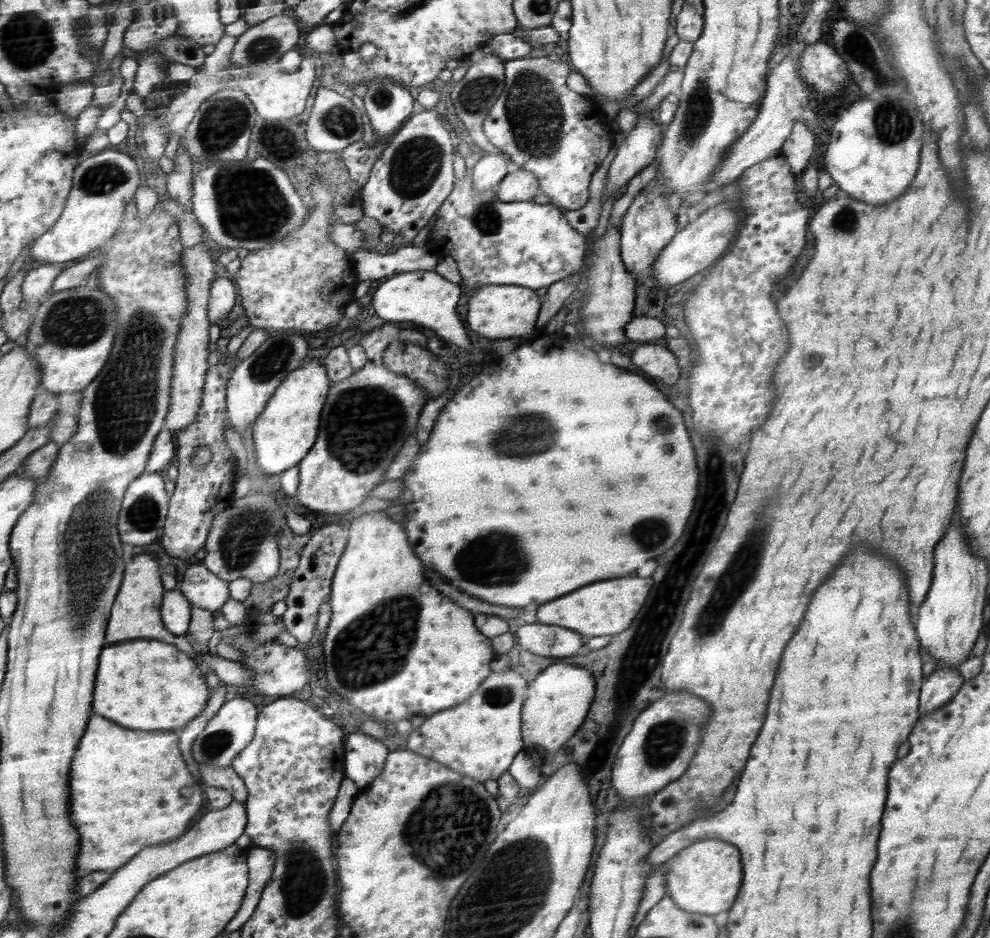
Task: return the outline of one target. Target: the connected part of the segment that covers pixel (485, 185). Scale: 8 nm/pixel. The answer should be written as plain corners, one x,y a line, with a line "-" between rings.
485,153
472,169
473,187
478,191
487,191
507,175
506,164
509,156
505,153

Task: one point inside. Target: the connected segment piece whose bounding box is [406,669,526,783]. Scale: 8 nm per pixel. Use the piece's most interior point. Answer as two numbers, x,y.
480,738

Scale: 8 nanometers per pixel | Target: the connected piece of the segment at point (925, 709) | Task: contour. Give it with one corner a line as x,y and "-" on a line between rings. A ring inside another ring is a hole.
944,667
931,673
922,687
922,714
928,715
953,700
960,687
964,686
964,677
956,667

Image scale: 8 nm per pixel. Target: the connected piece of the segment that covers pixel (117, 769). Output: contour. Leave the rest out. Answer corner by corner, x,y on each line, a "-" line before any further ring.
91,714
89,719
90,728
85,728
86,736
82,735
82,744
78,744
78,752
74,752
74,768
70,770
70,818
78,824
78,832
82,836
78,876
86,876
96,870
114,872
124,867
140,850
180,838
202,806
202,792
180,756
179,734
126,730
97,714

